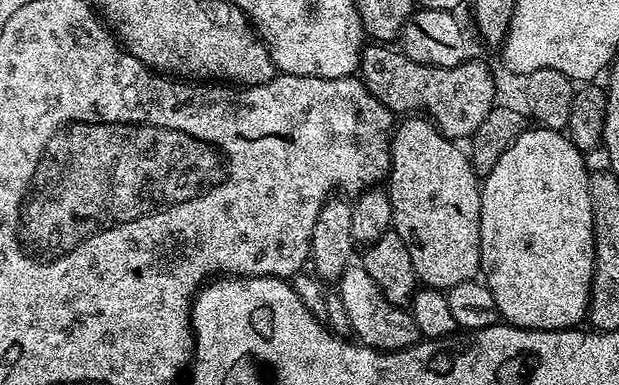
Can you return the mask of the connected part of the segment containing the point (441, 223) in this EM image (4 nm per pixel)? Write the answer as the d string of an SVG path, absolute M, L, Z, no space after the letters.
M404 117L395 124L390 136L390 150L392 153L392 167L388 171L386 180L386 190L392 202L392 230L402 237L402 242L406 245L406 250L410 252L410 261L414 265L414 273L417 280L425 287L435 287L437 289L447 289L454 285L462 285L462 281L470 281L481 274L480 270L480 188L481 180L472 167L472 161L467 150L464 151L459 142L448 139L436 127L436 124L427 117Z

